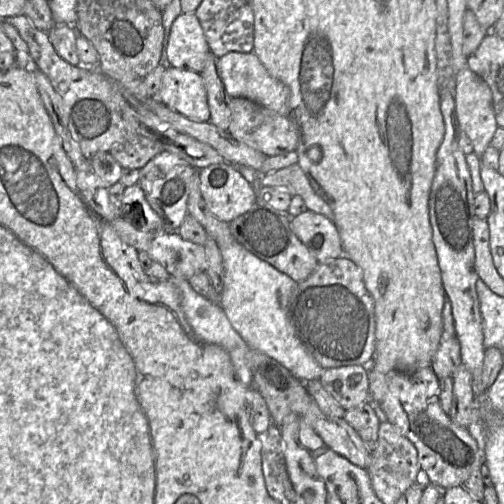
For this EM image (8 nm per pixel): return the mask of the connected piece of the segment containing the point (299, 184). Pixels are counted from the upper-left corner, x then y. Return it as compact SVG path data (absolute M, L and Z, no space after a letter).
M298 163L275 172L260 175L260 183L261 187L279 187L281 191L288 192L291 196L301 197L308 210L322 214L333 221L332 209L313 190Z

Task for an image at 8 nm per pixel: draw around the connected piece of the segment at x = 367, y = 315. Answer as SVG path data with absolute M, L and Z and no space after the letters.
M346 255L318 263L306 280L297 283L288 320L306 351L324 370L372 361L376 344L374 300L365 286L362 269Z

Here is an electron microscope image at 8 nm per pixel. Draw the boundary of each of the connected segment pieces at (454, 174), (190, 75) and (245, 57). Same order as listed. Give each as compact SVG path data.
M450 83L445 84L443 87L440 88L440 110L443 116L444 120L444 136L441 142L441 145L439 146L436 154L436 170L435 170L435 175L432 181L431 189L430 189L430 194L429 194L429 201L428 201L428 207L429 207L429 219L432 227L432 238L433 238L433 243L436 249L437 253L437 258L438 258L438 264L439 268L441 271L441 277L442 277L442 283L443 283L443 288L445 290L445 299L450 301L451 304L451 309L452 309L452 314L454 318L454 325L455 325L455 331L457 338L460 343L460 348L461 348L461 361L462 364L470 371L471 376L472 376L472 386L473 386L473 381L475 379L479 378L481 376L482 372L482 367L483 367L483 360L484 360L484 355L485 355L485 347L483 345L483 329L482 329L482 316L480 312L480 305L479 305L479 299L476 291L476 282L479 279L479 275L476 272L475 269L475 249L474 249L474 241L473 241L473 224L474 224L474 199L475 199L475 194L473 192L472 188L472 178L471 178L471 172L468 167L468 164L466 162L466 155L463 153L459 146L459 132L460 129L458 127L457 119L456 119L456 112L455 112L455 101L454 101L454 96L453 92L450 90Z
M167 67L157 98L192 121L210 120L206 88L201 74L197 72Z
M253 51L229 52L217 59L216 67L228 97L246 98L278 114L289 116L289 87L274 78Z

